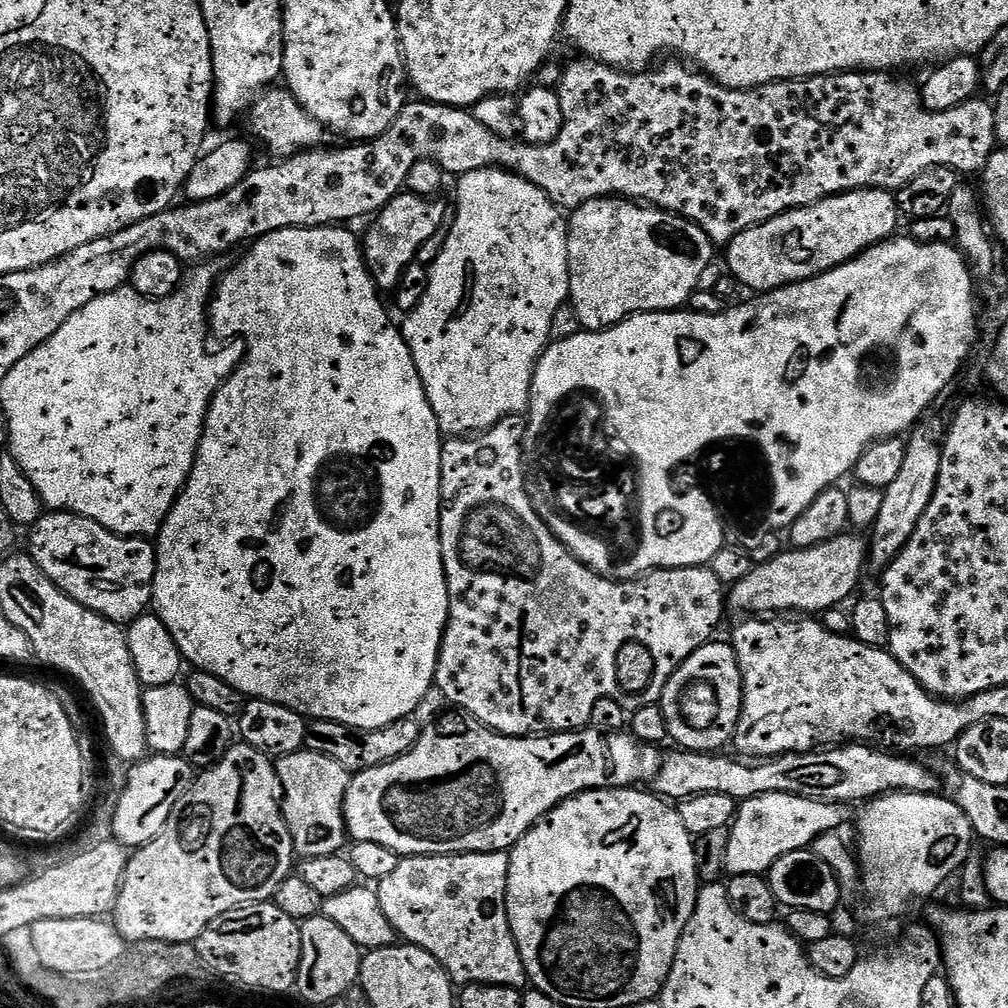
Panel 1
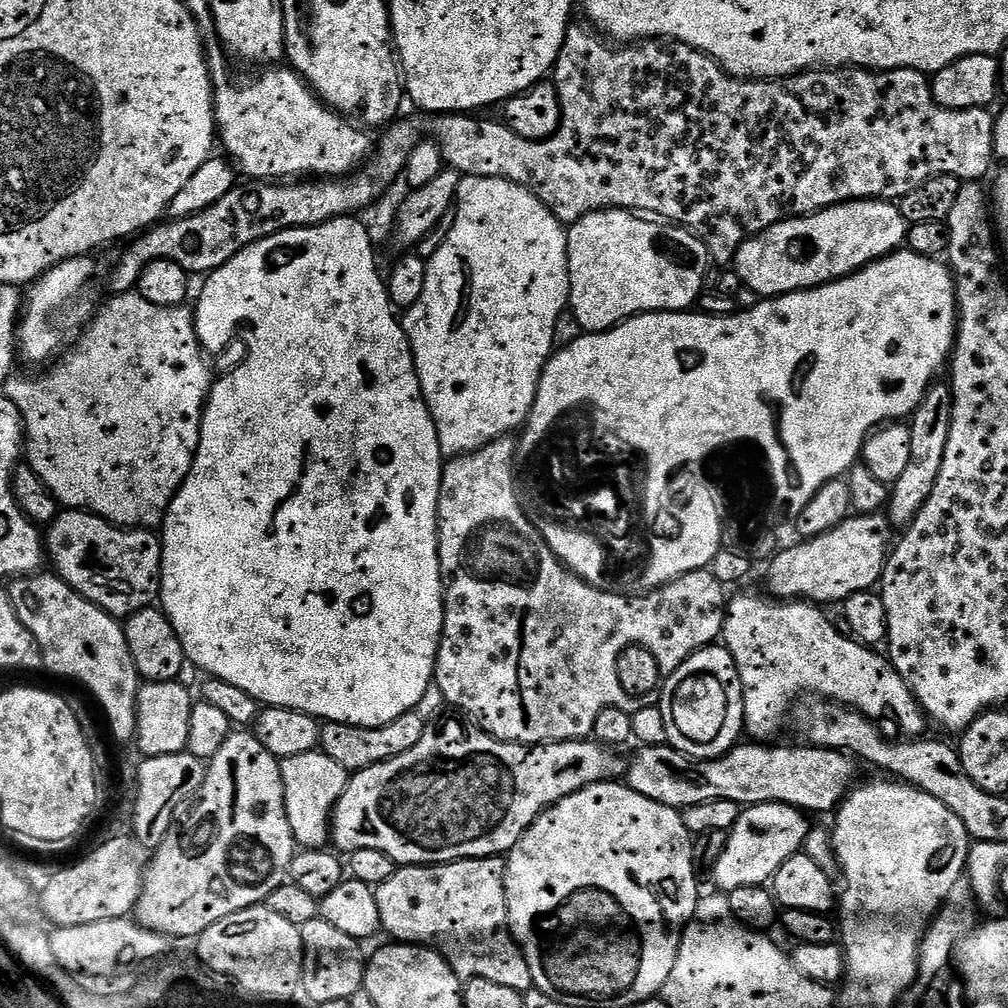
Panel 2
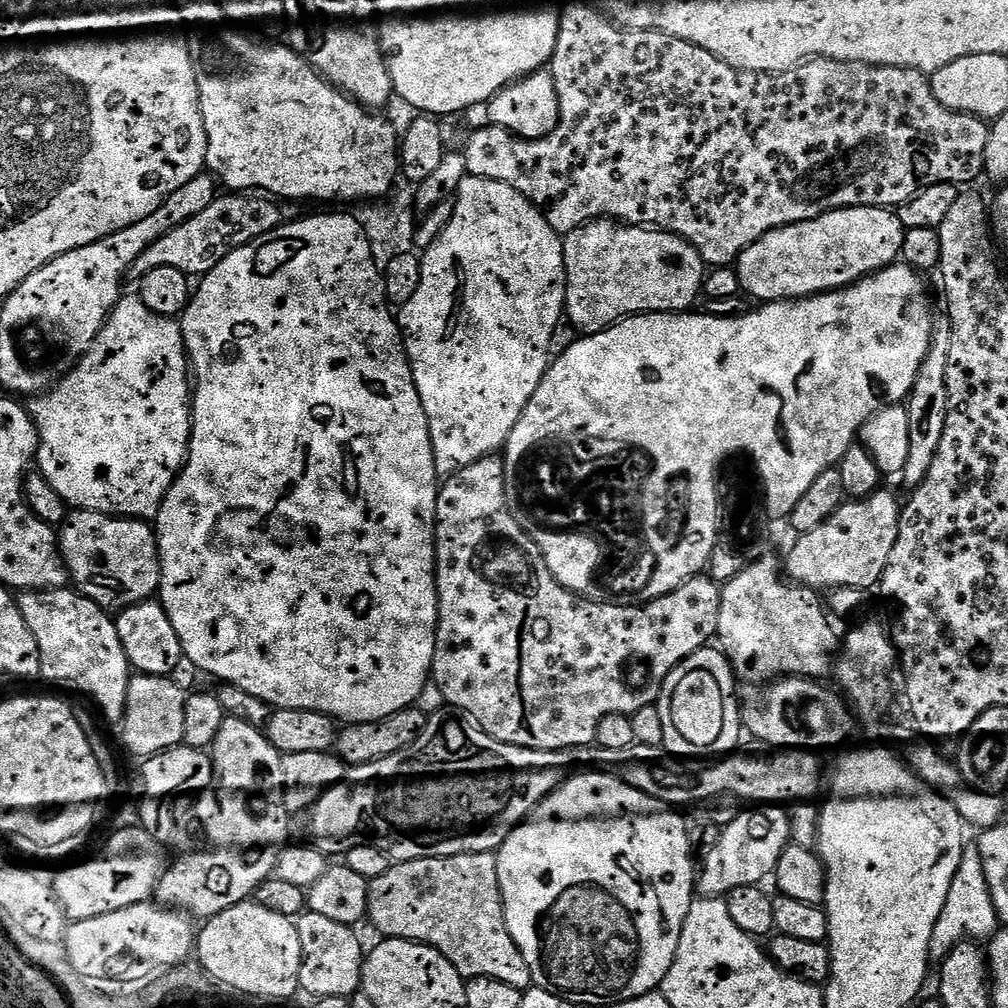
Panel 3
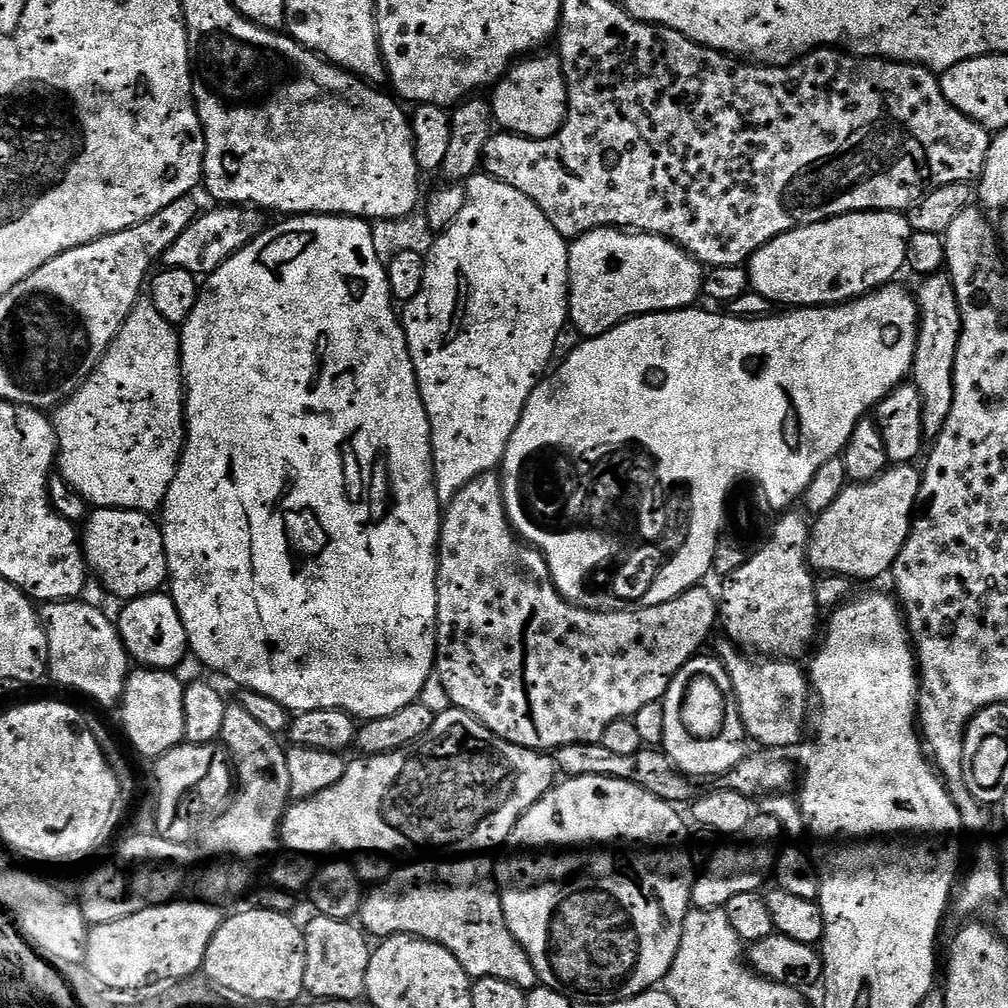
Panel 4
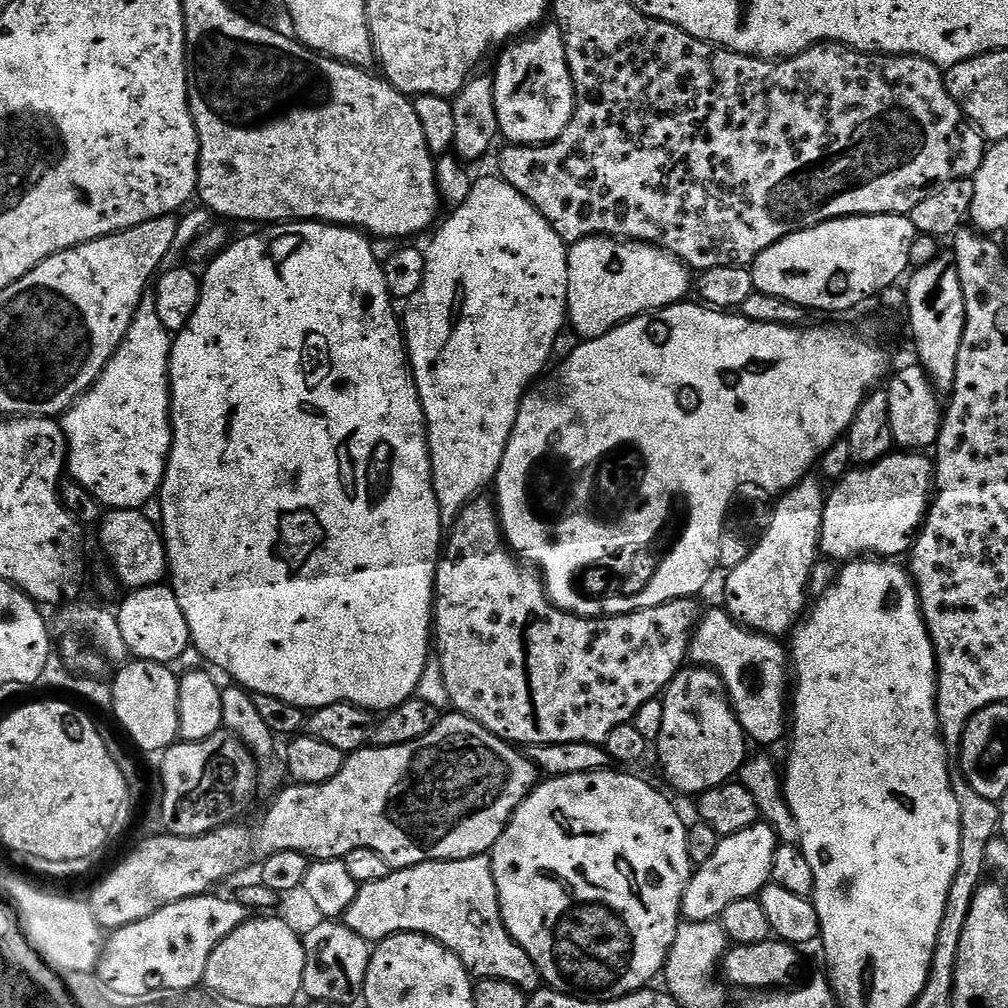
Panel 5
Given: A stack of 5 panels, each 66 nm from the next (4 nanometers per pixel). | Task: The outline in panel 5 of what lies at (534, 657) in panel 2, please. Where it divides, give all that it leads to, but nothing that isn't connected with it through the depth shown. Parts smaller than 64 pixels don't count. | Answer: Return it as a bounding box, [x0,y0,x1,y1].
[434,498,702,746]

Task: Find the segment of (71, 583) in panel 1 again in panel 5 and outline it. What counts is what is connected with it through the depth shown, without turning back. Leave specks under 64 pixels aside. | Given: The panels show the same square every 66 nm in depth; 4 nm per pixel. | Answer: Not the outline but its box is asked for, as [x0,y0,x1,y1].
[98,508,168,590]

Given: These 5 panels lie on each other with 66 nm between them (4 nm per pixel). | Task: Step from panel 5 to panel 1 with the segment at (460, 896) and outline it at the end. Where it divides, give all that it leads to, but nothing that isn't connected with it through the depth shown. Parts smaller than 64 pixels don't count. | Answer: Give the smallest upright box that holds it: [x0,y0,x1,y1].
[375,852,530,990]

